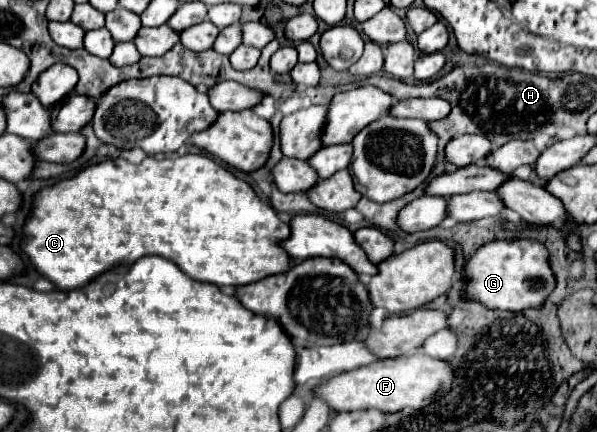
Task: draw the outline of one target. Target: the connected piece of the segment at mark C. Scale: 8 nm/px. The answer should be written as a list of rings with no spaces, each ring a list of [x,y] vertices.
[[[201,153],[175,159],[145,157],[141,163],[117,157],[91,165],[69,181],[45,187],[33,201],[33,213],[23,233],[25,239],[21,247],[29,261],[59,289],[85,287],[99,275],[127,269],[145,255],[165,257],[191,279],[219,287],[249,285],[291,267],[291,257],[279,247],[279,243],[291,235],[289,225],[277,217],[271,205],[257,197],[247,181],[235,177],[227,167]]]

